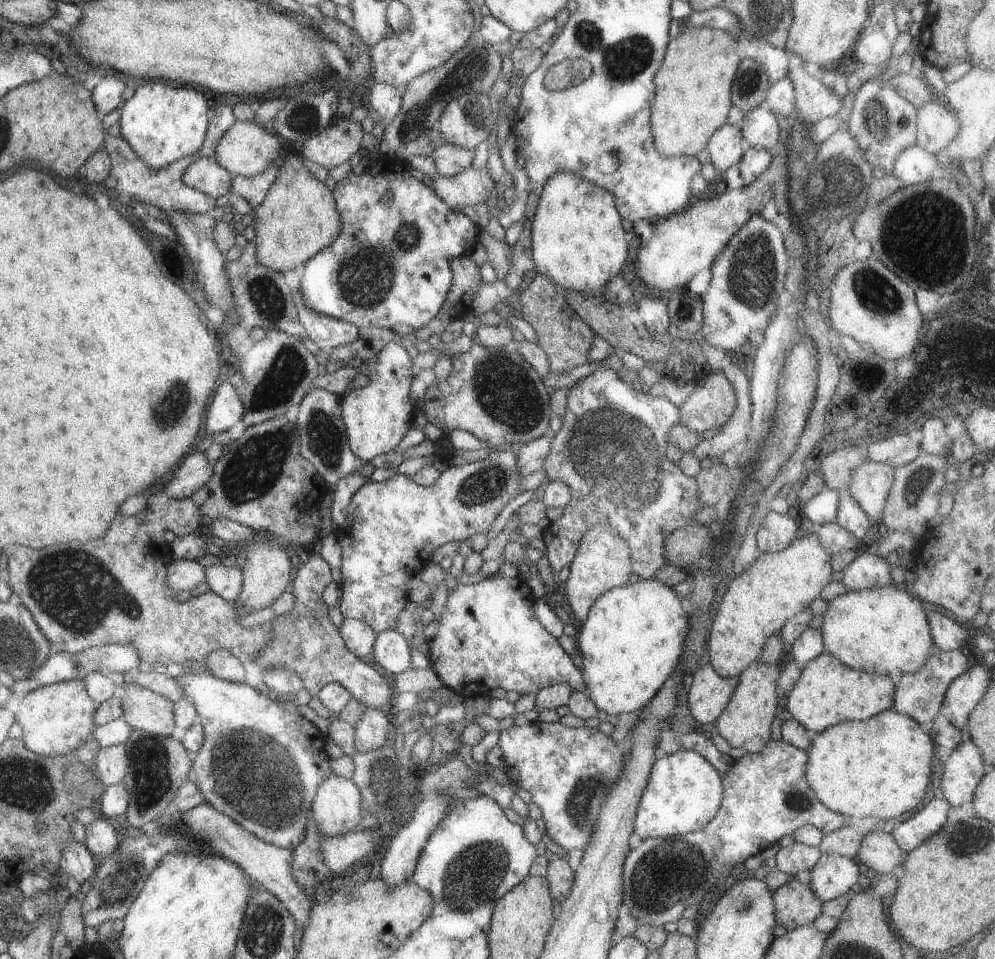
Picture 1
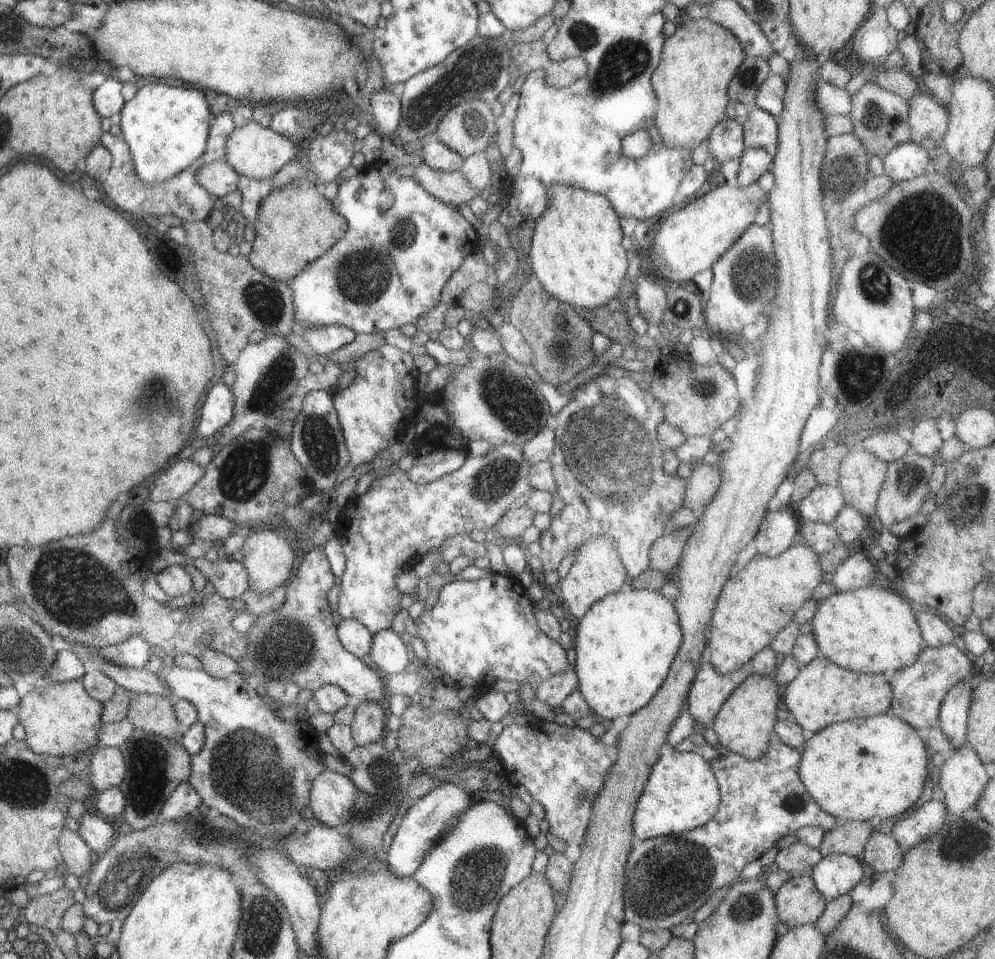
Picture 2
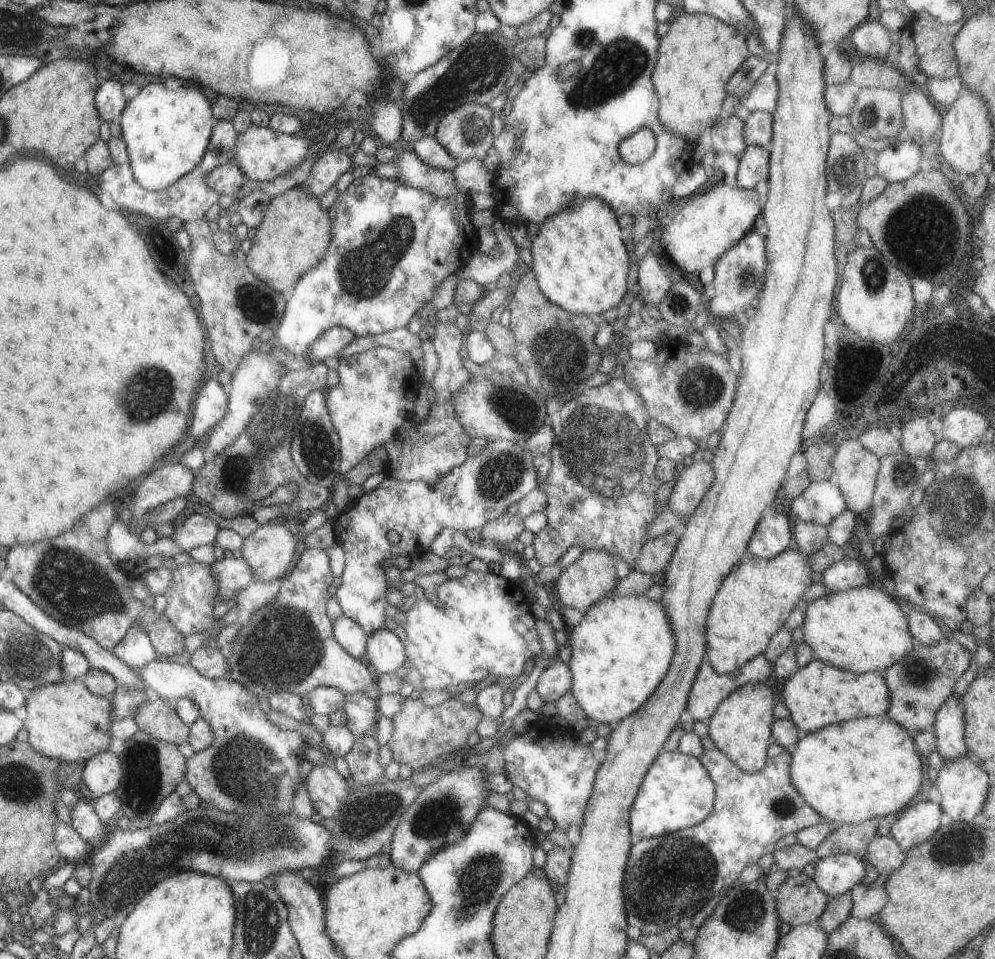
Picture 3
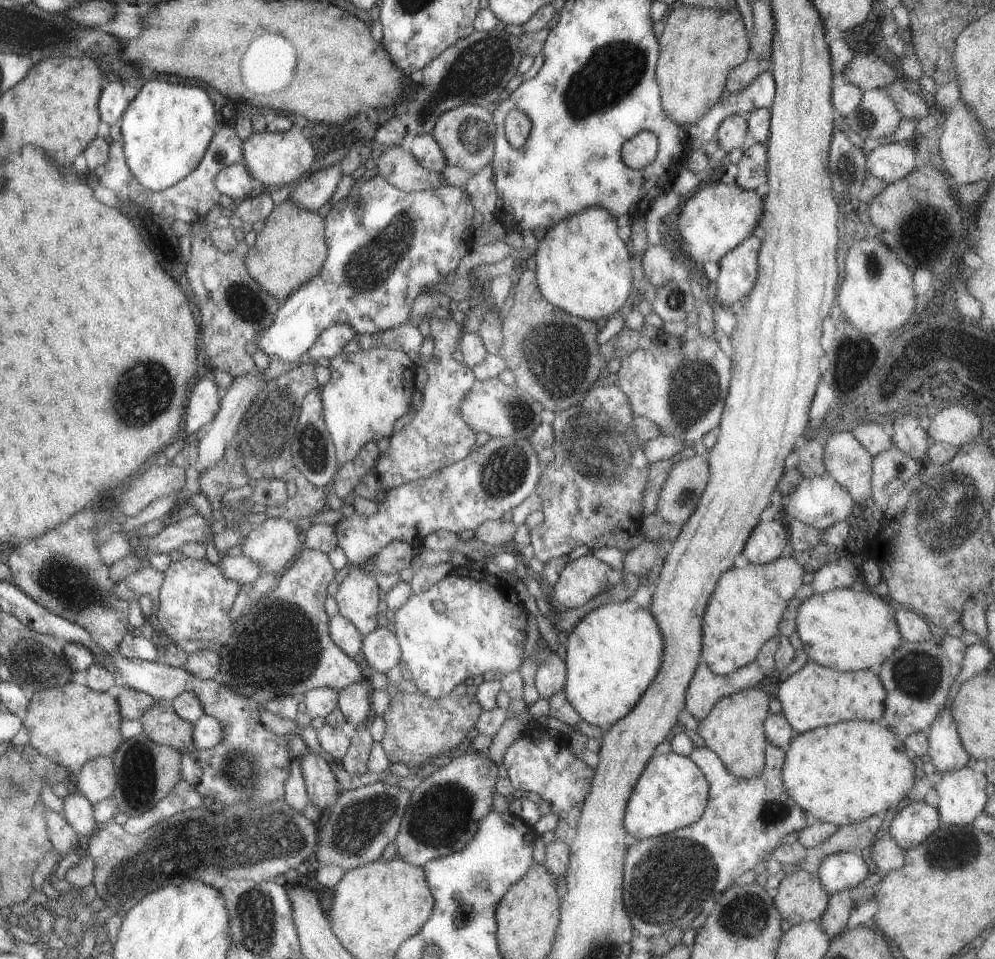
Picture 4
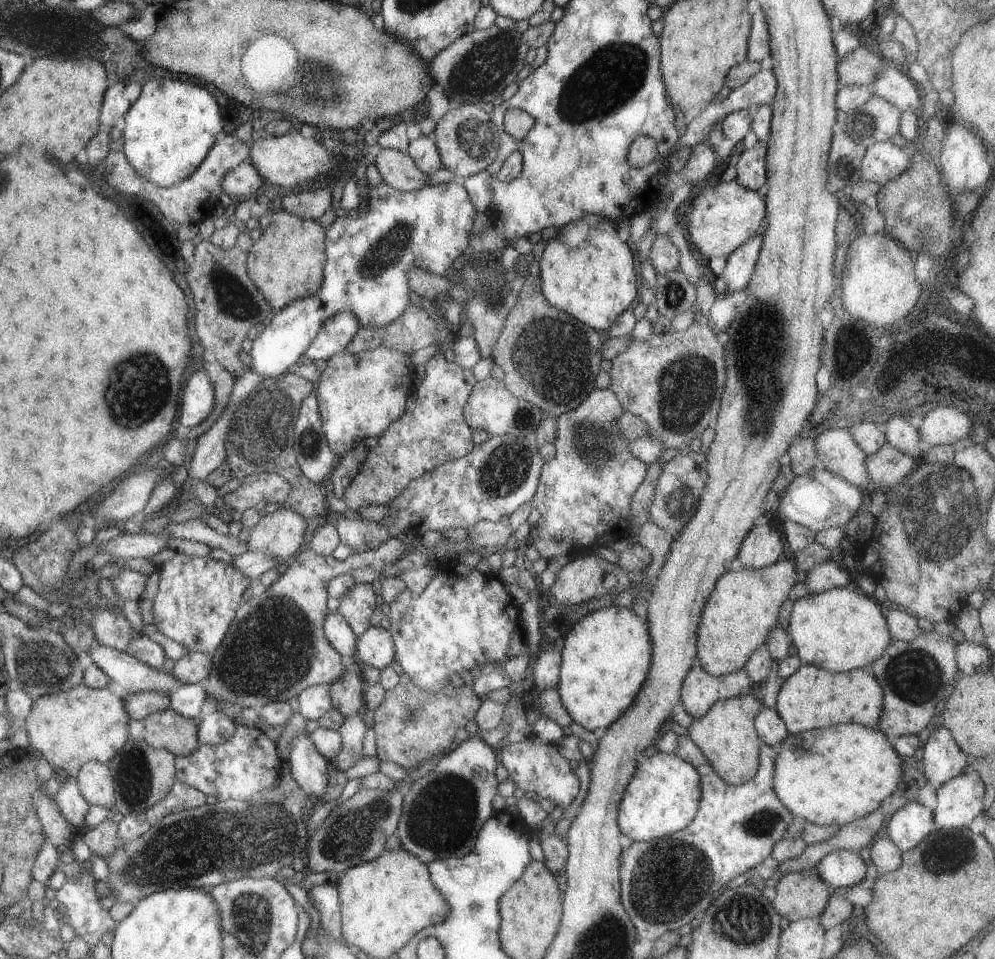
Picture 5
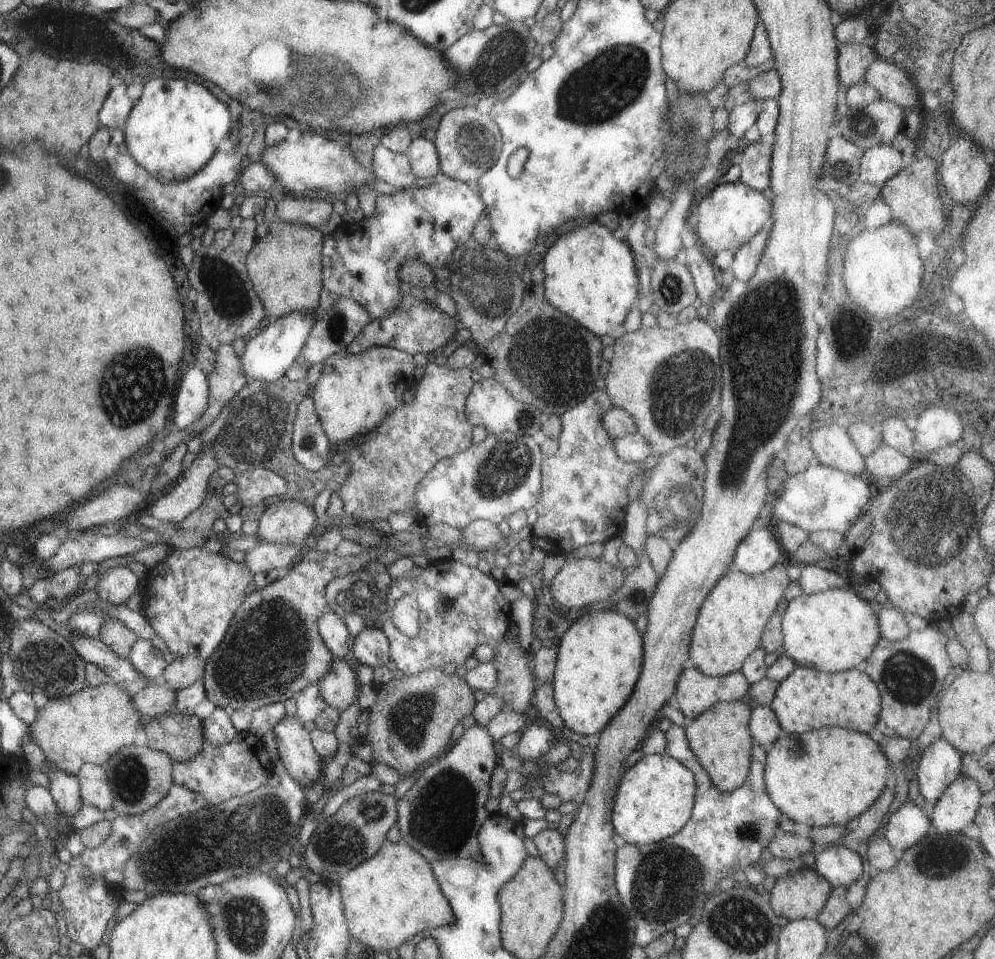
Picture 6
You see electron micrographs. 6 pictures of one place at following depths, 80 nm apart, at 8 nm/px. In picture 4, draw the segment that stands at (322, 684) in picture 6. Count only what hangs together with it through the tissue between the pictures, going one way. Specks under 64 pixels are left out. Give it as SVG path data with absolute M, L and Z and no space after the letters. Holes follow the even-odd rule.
M351 683L337 691L336 708L345 717L346 729L356 729L361 725L368 725L373 716L370 696L371 690L365 683Z

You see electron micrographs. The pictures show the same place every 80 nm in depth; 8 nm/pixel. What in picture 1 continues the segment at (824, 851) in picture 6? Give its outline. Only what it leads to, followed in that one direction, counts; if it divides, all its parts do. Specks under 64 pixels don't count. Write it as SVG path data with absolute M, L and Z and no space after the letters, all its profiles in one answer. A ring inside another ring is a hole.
M820 855L809 870L811 892L821 901L836 899L857 882L857 864L841 855Z

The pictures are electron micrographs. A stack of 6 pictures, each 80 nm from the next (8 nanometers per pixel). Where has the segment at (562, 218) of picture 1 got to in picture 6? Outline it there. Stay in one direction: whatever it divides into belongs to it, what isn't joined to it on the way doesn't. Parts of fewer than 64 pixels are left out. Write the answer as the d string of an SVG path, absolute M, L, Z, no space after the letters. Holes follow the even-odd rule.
M589 222L564 233L545 252L541 261L545 275L542 284L545 301L563 316L579 324L583 330L587 330L591 336L600 339L603 335L610 335L617 326L623 324L625 316L635 306L638 297L635 287L637 276L634 270L634 257L624 241L616 240L612 232L597 222Z

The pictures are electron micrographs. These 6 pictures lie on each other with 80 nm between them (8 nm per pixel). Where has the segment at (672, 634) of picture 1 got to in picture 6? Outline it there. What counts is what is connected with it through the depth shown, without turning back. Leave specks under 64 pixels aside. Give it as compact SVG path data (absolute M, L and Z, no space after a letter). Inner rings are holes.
M611 609L589 611L573 620L563 632L557 646L553 677L550 685L553 692L553 706L563 726L580 735L598 734L605 724L617 714L633 692L641 672L642 636L637 634L634 622Z

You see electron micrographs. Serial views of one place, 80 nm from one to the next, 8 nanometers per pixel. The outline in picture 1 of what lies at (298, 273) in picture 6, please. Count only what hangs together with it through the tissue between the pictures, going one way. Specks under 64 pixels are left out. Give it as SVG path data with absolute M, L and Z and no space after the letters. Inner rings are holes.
M296 151L282 159L279 163L275 182L268 192L265 192L265 197L251 214L253 218L251 226L255 231L255 238L252 241L255 249L255 260L257 260L257 264L269 268L271 272L283 274L283 272L290 270L300 271L307 261L317 252L327 248L341 232L341 220L331 192L324 186L324 182L318 182L308 173L309 170L305 164L306 161Z

